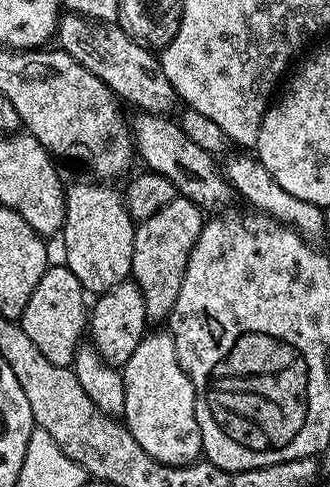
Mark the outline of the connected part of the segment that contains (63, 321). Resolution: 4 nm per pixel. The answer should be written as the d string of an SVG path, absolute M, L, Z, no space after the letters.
M49 266L48 270L42 273L18 322L26 337L30 337L34 345L38 345L46 361L54 361L54 365L59 367L72 367L76 362L76 351L82 346L83 339L80 338L83 335L85 338L86 328L90 323L90 303L78 277L70 273L68 266L59 266Z

